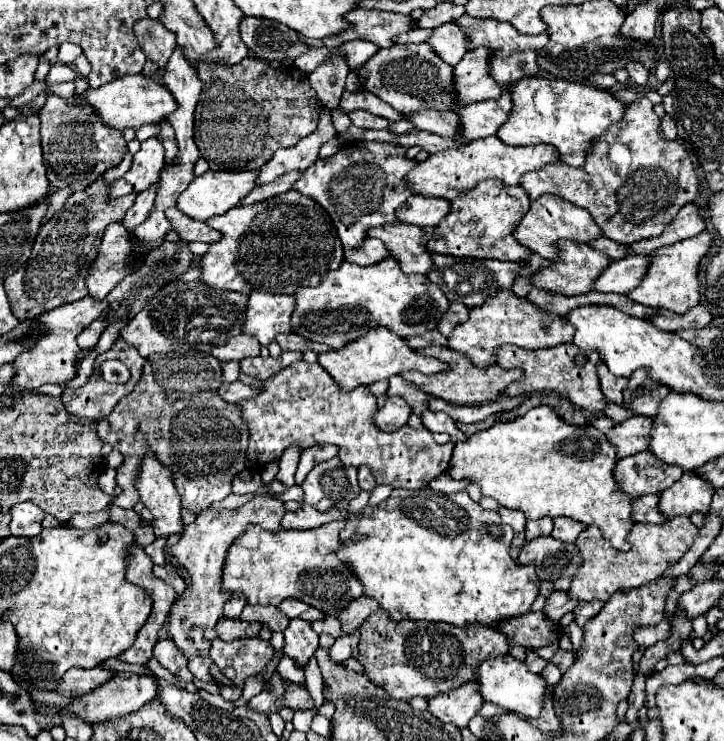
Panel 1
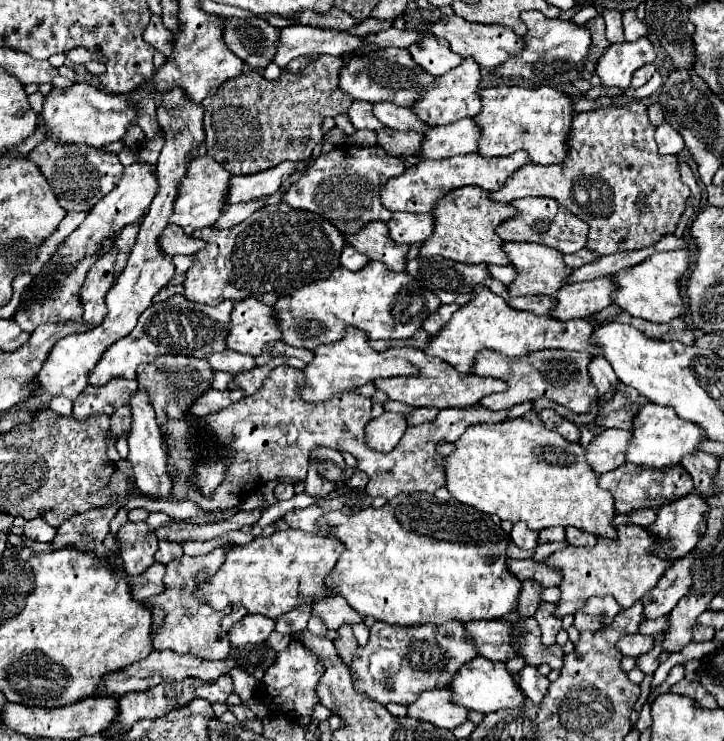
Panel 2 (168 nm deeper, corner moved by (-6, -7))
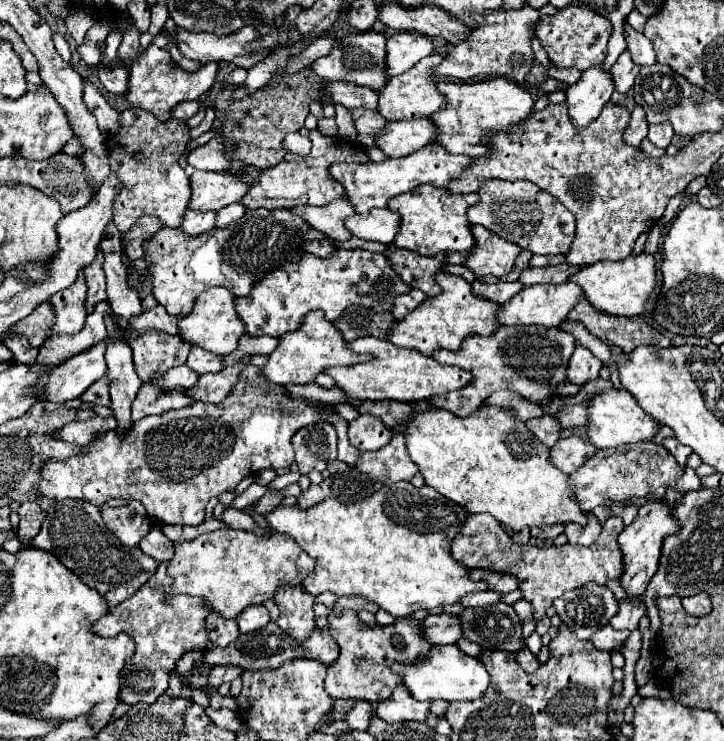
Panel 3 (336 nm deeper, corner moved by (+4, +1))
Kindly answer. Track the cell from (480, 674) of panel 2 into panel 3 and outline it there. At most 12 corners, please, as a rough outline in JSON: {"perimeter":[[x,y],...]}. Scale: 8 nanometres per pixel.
{"perimeter":[[456,645],[392,663],[418,701],[472,701],[490,675]]}

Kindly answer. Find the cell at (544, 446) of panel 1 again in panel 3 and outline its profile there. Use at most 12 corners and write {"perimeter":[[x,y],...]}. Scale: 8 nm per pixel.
{"perimeter":[[414,413],[424,483],[520,531],[586,515],[514,413]]}

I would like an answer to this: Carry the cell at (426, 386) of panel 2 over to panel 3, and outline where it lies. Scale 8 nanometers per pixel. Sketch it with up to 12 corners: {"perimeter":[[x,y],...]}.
{"perimeter":[[386,339],[348,347],[372,361],[324,369],[350,399],[410,403],[472,375]]}

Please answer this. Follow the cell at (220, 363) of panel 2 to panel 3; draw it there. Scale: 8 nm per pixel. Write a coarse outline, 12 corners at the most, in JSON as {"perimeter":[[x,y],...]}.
{"perimeter":[[192,347],[186,365],[198,373],[218,373],[222,355]]}

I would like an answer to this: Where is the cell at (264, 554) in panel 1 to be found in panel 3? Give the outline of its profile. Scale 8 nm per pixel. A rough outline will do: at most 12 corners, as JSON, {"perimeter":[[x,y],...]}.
{"perimeter":[[292,537],[174,541],[166,597],[234,619],[314,569]]}

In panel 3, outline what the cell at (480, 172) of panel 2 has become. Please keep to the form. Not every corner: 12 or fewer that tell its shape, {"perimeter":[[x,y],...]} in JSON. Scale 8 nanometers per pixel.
{"perimeter":[[432,143],[380,163],[336,163],[356,213],[418,185],[446,187],[472,161]]}

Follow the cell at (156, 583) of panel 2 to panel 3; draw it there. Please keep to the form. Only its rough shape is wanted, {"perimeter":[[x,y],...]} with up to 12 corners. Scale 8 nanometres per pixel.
{"perimeter":[[58,501],[32,545],[110,609],[158,563],[124,549],[88,501]]}

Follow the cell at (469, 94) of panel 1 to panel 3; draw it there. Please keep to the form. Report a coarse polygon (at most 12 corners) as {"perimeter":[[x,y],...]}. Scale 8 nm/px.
{"perimeter":[[440,53],[418,61],[380,89],[388,121],[430,117],[446,105],[430,69]]}

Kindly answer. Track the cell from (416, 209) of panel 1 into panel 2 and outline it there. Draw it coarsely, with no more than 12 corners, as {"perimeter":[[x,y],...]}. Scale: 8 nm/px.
{"perimeter":[[392,213],[396,243],[422,243],[434,231],[432,213]]}

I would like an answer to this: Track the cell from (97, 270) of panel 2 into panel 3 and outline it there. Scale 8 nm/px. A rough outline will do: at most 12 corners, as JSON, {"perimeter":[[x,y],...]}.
{"perimeter":[[86,279],[50,297],[48,337],[78,333],[86,321]]}

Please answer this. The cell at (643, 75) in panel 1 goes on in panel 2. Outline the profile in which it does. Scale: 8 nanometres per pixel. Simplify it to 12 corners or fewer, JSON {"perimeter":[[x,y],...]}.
{"perimeter":[[644,65],[640,67],[630,87],[638,89],[642,87],[656,71],[656,67]]}

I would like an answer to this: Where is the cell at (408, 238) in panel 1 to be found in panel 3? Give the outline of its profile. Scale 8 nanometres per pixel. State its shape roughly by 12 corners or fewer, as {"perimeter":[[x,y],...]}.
{"perimeter":[[348,199],[322,207],[298,205],[308,225],[330,239],[352,237],[344,219],[354,215]]}

